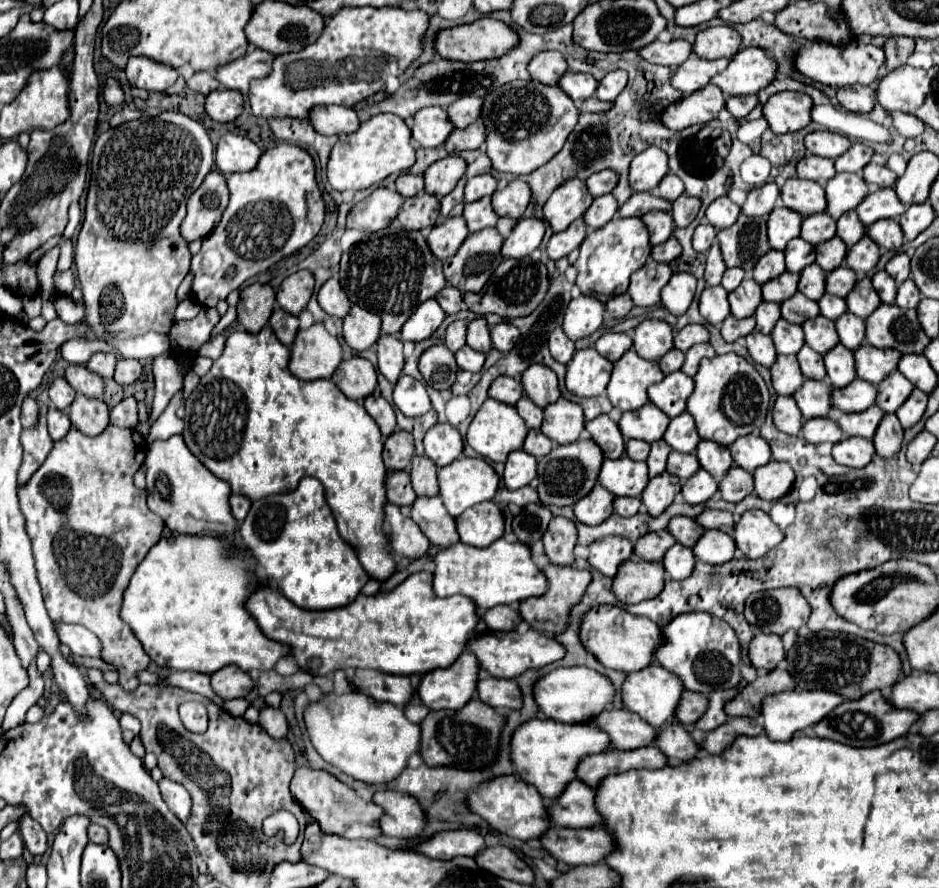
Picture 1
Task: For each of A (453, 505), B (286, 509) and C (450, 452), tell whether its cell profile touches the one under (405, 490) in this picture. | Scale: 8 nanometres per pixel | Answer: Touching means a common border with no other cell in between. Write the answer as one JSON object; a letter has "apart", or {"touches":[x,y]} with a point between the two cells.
{"A":"apart","B":"apart","C":"apart"}

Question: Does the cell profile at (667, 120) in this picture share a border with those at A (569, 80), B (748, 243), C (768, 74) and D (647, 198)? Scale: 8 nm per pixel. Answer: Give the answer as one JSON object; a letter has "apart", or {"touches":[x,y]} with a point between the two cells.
{"A":"apart","B":"apart","C":{"touches":[718,88]},"D":"apart"}

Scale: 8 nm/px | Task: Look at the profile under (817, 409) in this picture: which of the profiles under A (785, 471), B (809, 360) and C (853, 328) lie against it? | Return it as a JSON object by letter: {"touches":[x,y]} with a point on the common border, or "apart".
{"A":"apart","B":{"touches":[813,378]},"C":"apart"}

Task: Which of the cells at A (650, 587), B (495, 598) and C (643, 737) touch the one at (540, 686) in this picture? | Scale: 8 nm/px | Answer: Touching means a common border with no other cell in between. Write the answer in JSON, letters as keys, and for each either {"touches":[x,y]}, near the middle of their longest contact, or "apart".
{"A":"apart","B":"apart","C":{"touches":[598,713]}}

